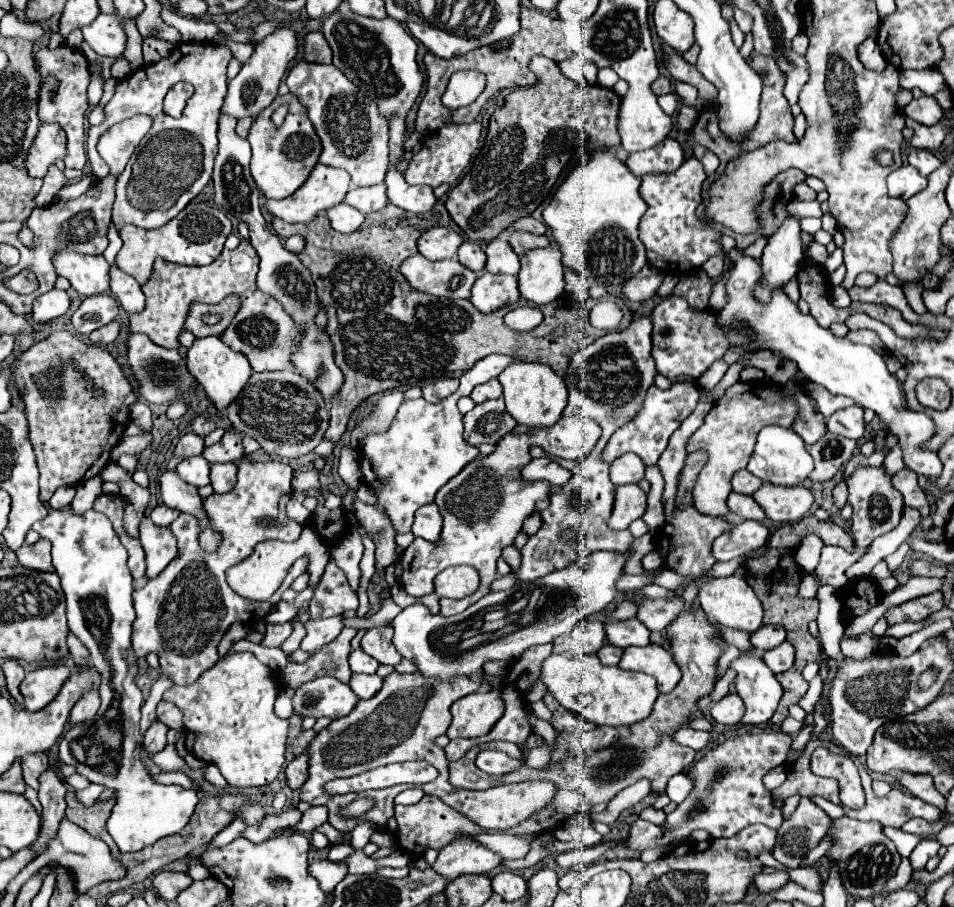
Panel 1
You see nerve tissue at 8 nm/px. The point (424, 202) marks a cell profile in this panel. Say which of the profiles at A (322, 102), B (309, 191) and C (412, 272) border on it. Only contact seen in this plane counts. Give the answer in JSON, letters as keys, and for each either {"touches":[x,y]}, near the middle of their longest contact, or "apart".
{"A":{"touches":[386,173]},"B":"apart","C":"apart"}

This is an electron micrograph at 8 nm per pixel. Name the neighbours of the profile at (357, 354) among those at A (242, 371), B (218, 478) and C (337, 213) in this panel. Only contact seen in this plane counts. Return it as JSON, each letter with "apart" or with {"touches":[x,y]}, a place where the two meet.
{"A":"apart","B":"apart","C":{"touches":[339,231]}}

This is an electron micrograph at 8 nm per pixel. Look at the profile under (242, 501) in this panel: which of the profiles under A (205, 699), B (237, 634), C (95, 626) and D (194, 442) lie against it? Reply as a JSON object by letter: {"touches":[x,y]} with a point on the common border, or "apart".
{"A":{"touches":[198,676]},"B":{"touches":[226,632]},"C":{"touches":[132,622]},"D":"apart"}

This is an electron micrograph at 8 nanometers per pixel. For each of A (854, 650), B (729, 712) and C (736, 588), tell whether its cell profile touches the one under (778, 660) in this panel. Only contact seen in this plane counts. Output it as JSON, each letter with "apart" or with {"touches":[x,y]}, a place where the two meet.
{"A":"apart","B":"apart","C":"apart"}

